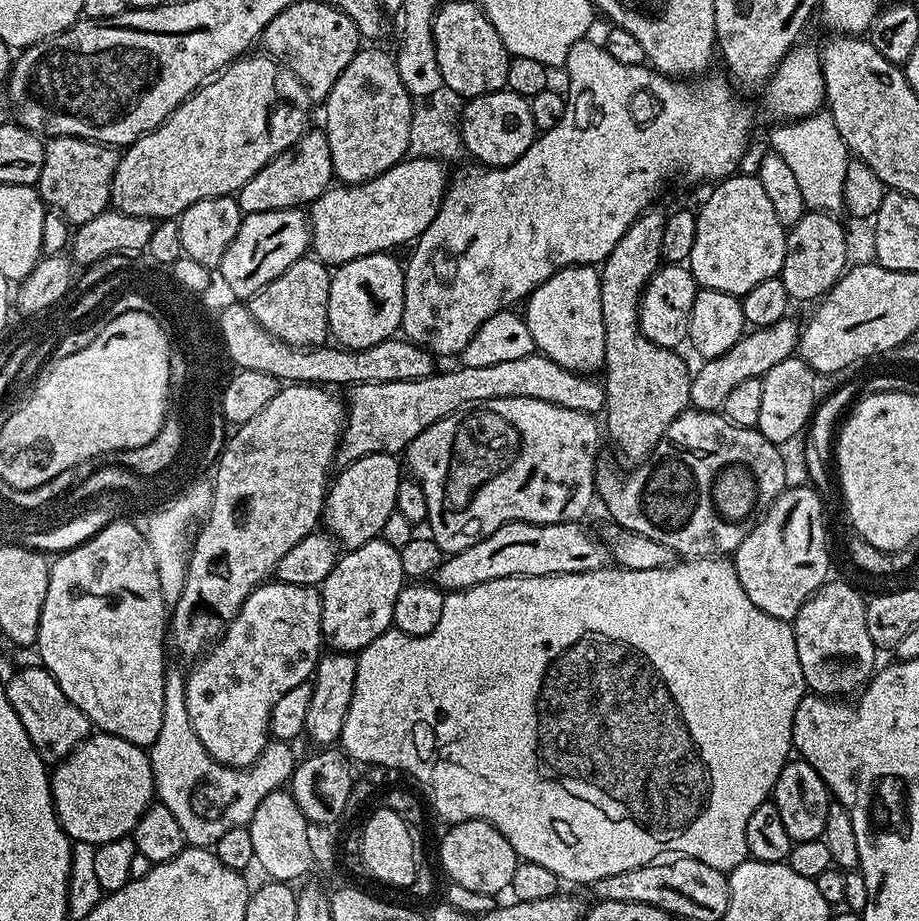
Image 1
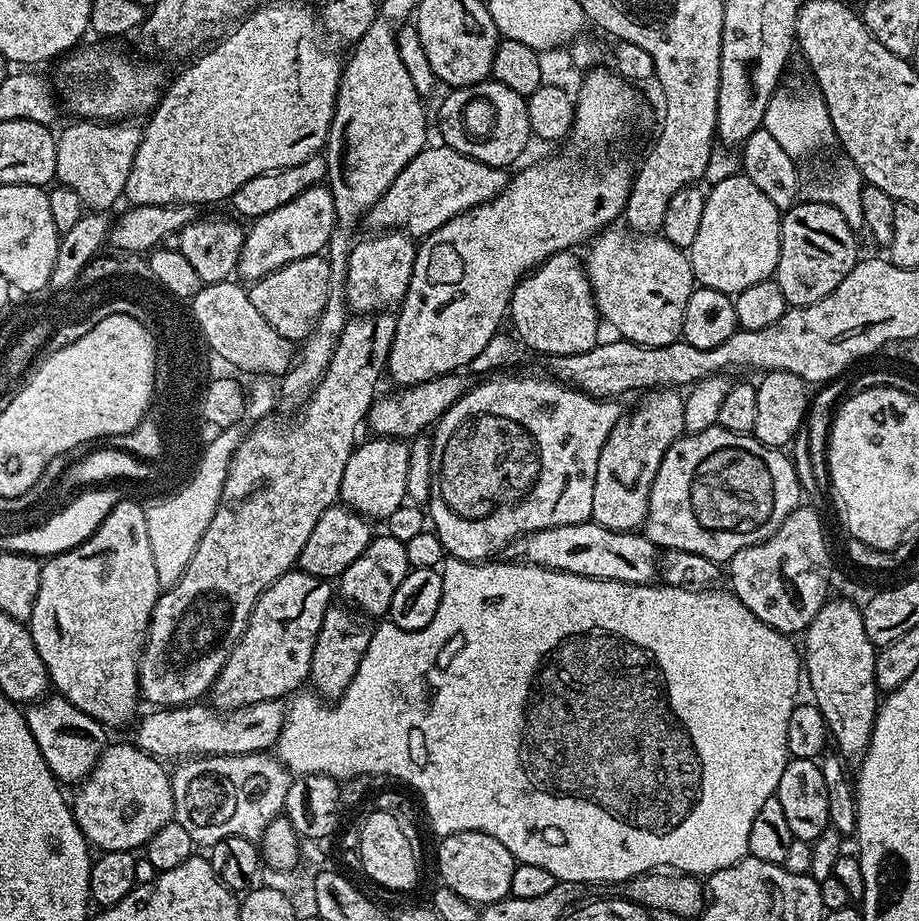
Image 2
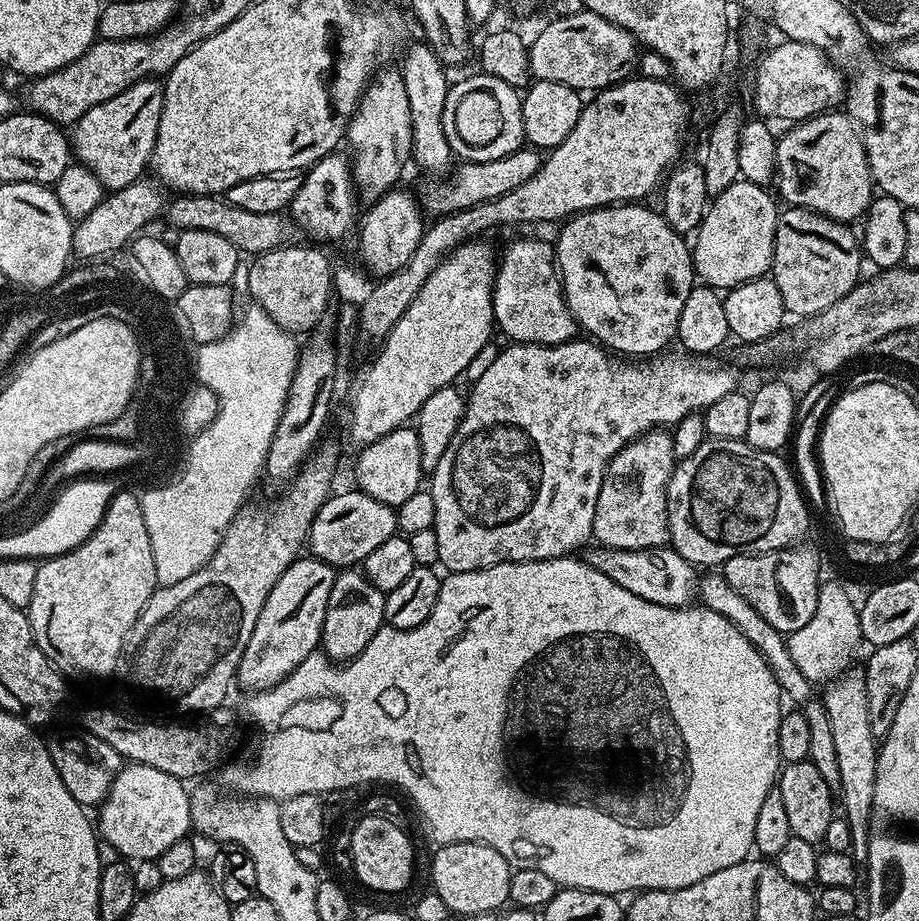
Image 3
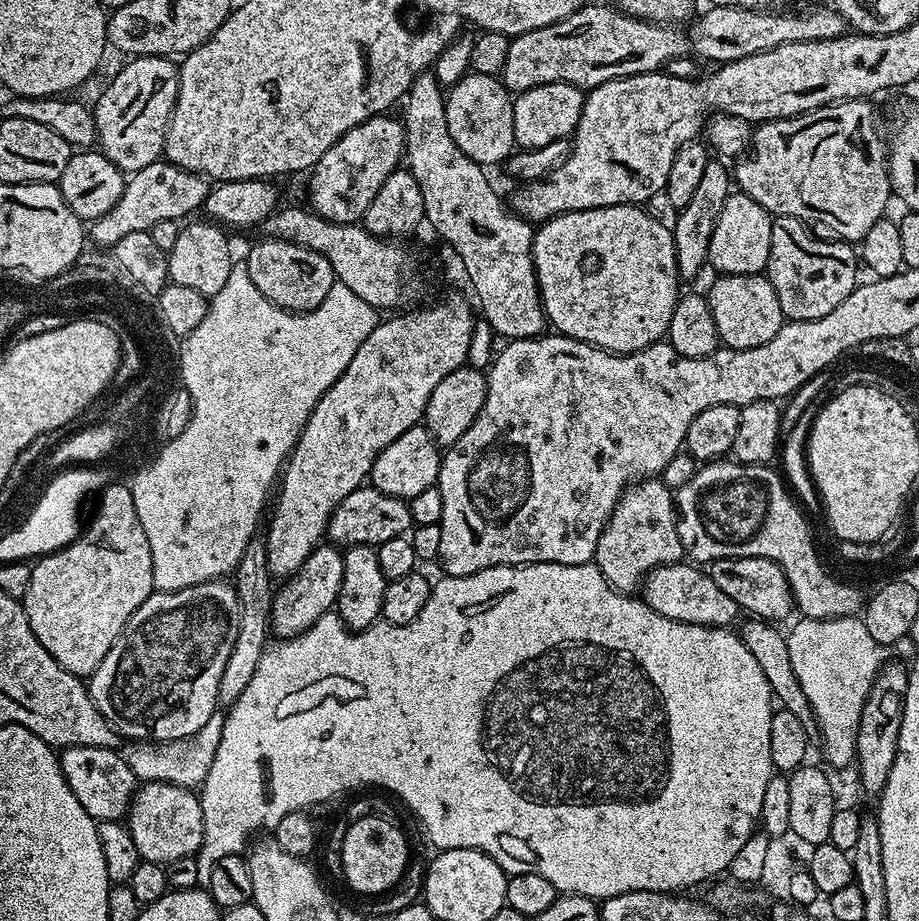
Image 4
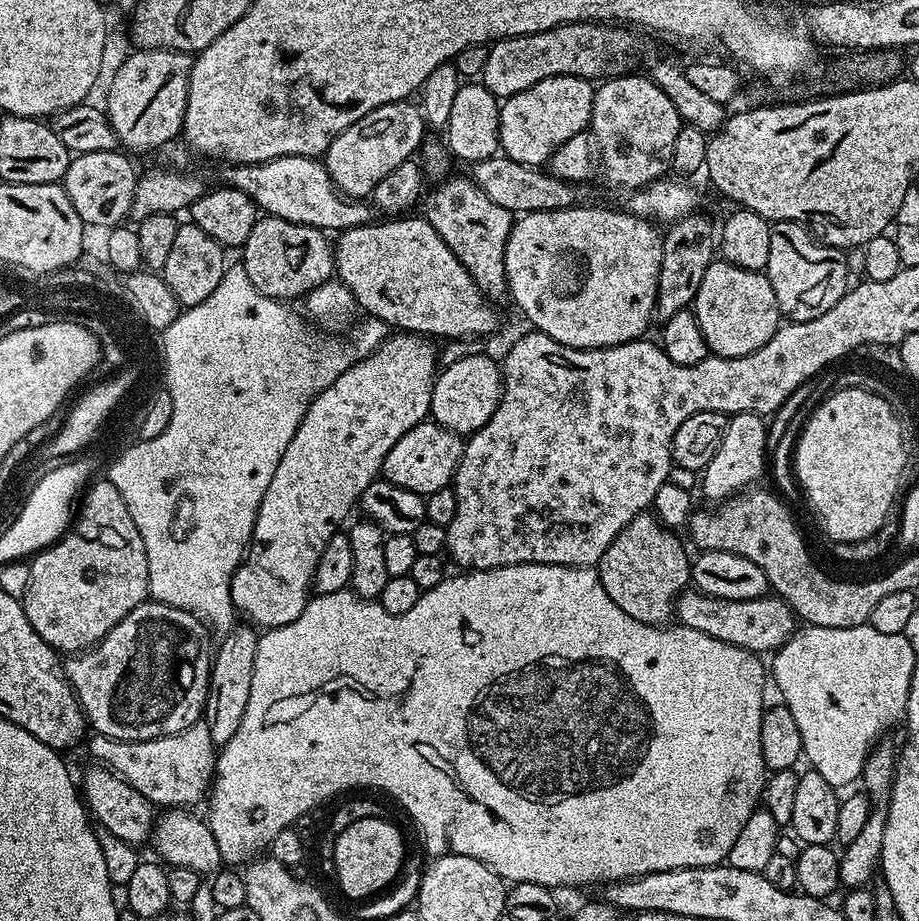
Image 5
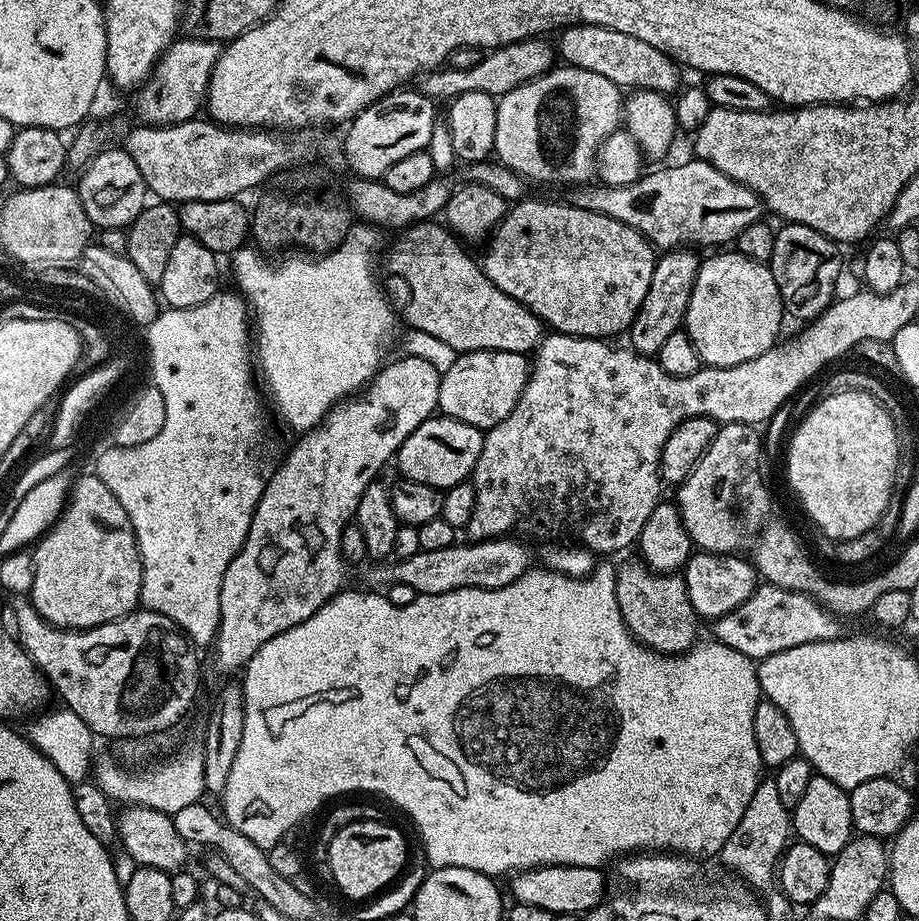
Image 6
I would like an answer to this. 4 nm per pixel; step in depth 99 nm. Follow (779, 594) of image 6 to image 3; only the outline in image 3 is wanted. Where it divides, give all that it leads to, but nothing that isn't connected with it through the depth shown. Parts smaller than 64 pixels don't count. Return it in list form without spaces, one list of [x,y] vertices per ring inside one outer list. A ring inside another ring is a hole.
[[[596,546],[593,549],[593,552],[586,556],[587,564],[606,574],[606,578],[618,582],[622,590],[630,590],[630,594],[638,594],[638,598],[646,598],[646,602],[671,608],[687,608],[697,599],[697,569],[670,546],[646,550],[618,550],[603,546]]]

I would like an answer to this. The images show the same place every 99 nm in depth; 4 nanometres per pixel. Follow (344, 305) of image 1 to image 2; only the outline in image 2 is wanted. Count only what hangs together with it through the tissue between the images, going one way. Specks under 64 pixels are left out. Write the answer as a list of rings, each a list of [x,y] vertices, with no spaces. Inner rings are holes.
[[[384,230],[372,234],[369,240],[357,239],[348,259],[344,299],[356,314],[383,312],[399,305],[410,286],[410,274],[414,270],[414,258],[418,244],[407,232]]]

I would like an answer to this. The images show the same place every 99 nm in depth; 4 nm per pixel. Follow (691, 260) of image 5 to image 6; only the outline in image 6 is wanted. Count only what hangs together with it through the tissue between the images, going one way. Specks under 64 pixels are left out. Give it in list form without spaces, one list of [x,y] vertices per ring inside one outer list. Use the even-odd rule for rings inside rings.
[[[691,247],[678,248],[668,250],[657,259],[654,266],[654,278],[650,278],[650,290],[646,290],[646,298],[642,298],[642,306],[638,310],[638,314],[634,318],[630,329],[630,347],[633,352],[640,353],[641,356],[655,357],[658,350],[662,350],[662,345],[665,344],[666,338],[670,338],[670,334],[681,331],[684,315],[686,314],[686,306],[690,306],[690,294],[694,282],[698,278],[698,270],[700,269],[701,257],[695,256]]]

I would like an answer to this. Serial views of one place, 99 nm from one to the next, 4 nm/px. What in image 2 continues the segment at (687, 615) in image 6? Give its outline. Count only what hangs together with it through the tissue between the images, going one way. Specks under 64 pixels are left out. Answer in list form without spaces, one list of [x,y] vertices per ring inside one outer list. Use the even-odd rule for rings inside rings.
[[[671,388],[653,391],[632,413],[610,430],[610,438],[598,454],[598,474],[594,478],[592,520],[615,532],[637,531],[647,521],[652,483],[662,466],[662,458],[674,442],[685,435],[684,396]]]

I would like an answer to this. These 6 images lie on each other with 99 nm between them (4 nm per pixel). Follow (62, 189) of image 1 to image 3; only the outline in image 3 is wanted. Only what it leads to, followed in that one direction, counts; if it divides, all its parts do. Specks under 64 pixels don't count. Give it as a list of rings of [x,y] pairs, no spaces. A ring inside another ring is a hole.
[[[159,79],[140,80],[122,94],[94,106],[94,110],[86,110],[74,125],[76,133],[71,133],[70,144],[75,159],[96,175],[105,190],[120,191],[145,175],[158,138],[163,101],[164,85]]]

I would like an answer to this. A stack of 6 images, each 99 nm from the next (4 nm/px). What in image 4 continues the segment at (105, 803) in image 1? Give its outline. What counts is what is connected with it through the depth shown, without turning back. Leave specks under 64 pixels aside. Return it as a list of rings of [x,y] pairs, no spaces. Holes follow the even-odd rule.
[[[166,782],[141,783],[128,808],[126,827],[133,836],[141,860],[166,866],[174,862],[174,858],[196,856],[204,837],[199,795],[193,789]]]

